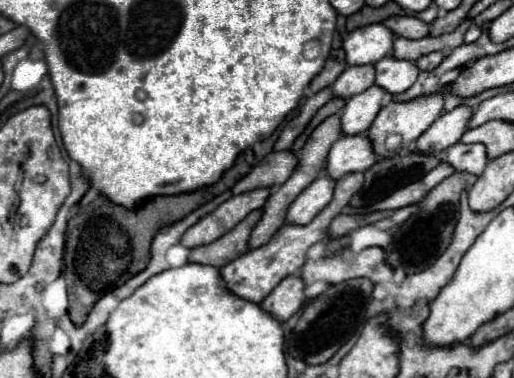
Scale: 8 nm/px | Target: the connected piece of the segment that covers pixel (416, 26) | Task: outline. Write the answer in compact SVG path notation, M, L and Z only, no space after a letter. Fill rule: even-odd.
M393 16L387 18L383 22L387 28L391 28L391 32L395 32L395 36L403 36L409 40L417 40L429 34L429 24L421 22L415 16Z

